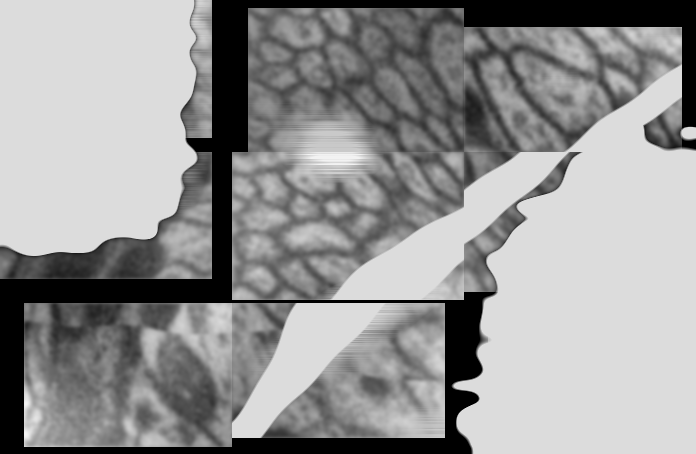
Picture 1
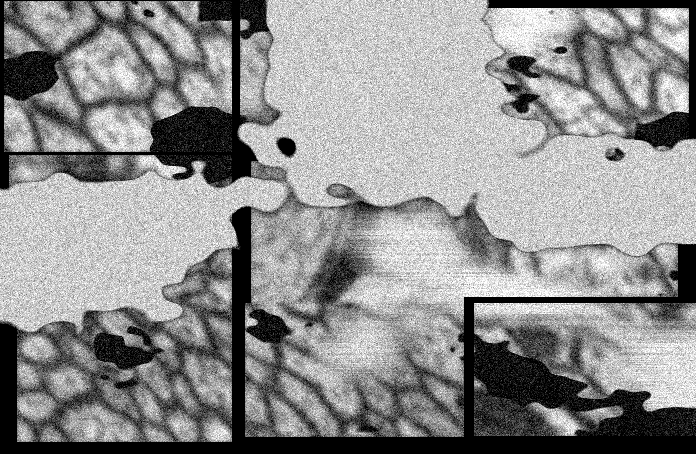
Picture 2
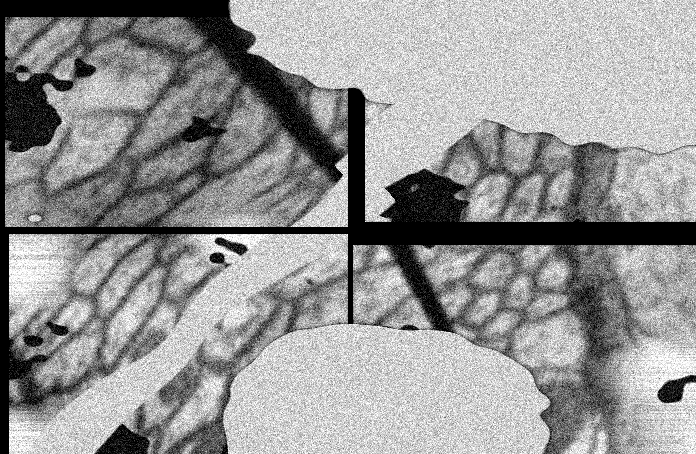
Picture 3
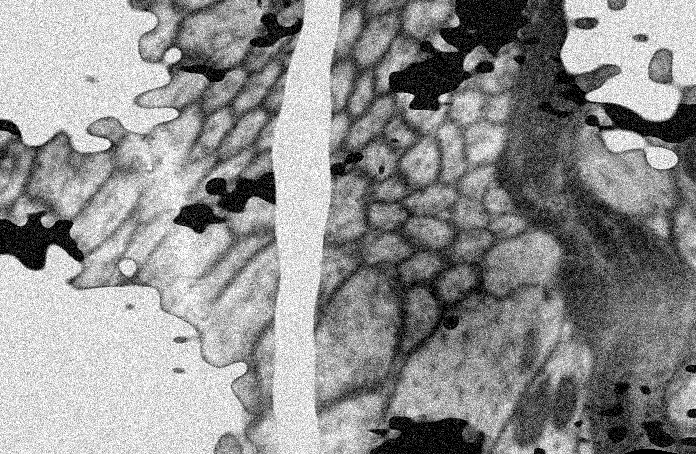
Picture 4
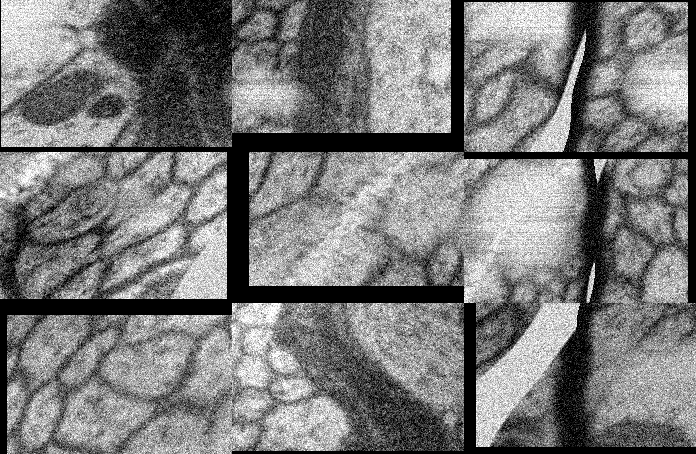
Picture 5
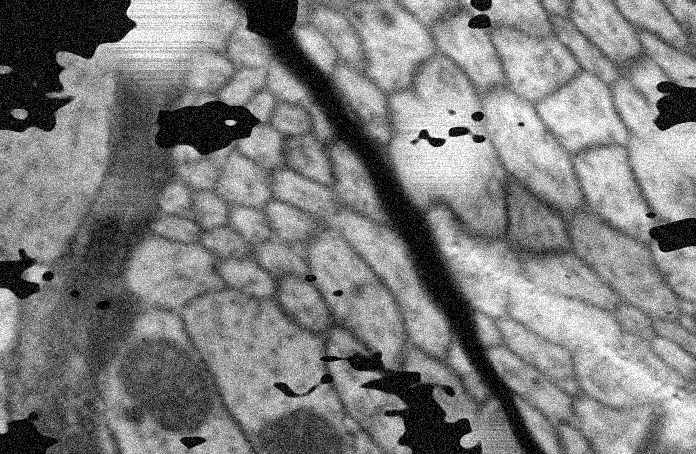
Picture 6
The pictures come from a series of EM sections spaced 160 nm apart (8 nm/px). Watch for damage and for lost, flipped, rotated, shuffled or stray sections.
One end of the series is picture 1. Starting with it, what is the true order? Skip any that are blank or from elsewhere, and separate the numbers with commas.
1, 4, 5, 6, 3, 2

